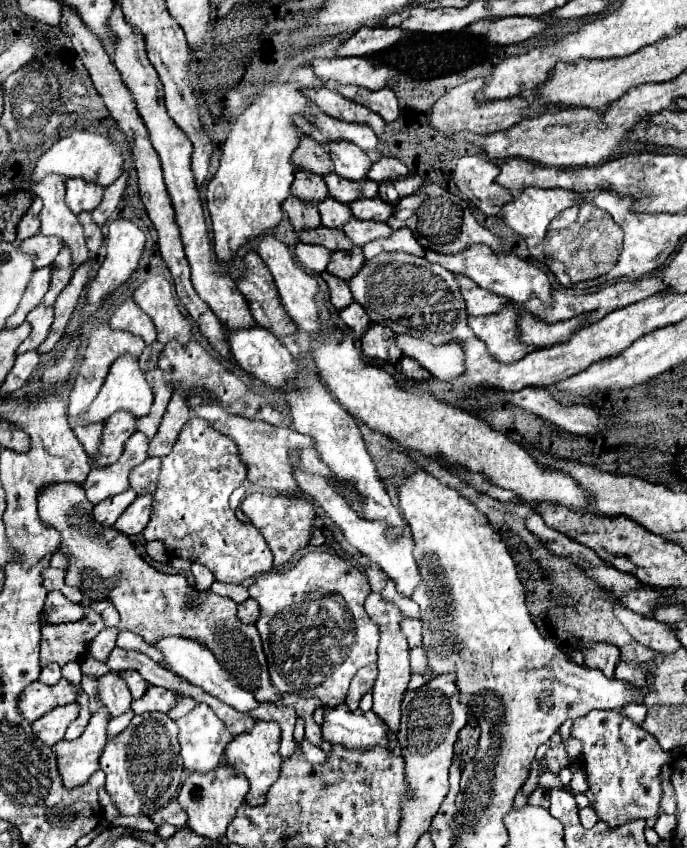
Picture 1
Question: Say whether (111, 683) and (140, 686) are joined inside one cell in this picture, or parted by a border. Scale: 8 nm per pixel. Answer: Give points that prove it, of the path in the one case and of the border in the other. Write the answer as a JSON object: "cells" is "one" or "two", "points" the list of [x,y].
{"cells":"two","points":[[119,673],[119,675],[124,679],[124,682],[126,683],[128,690],[131,692],[133,700]]}

